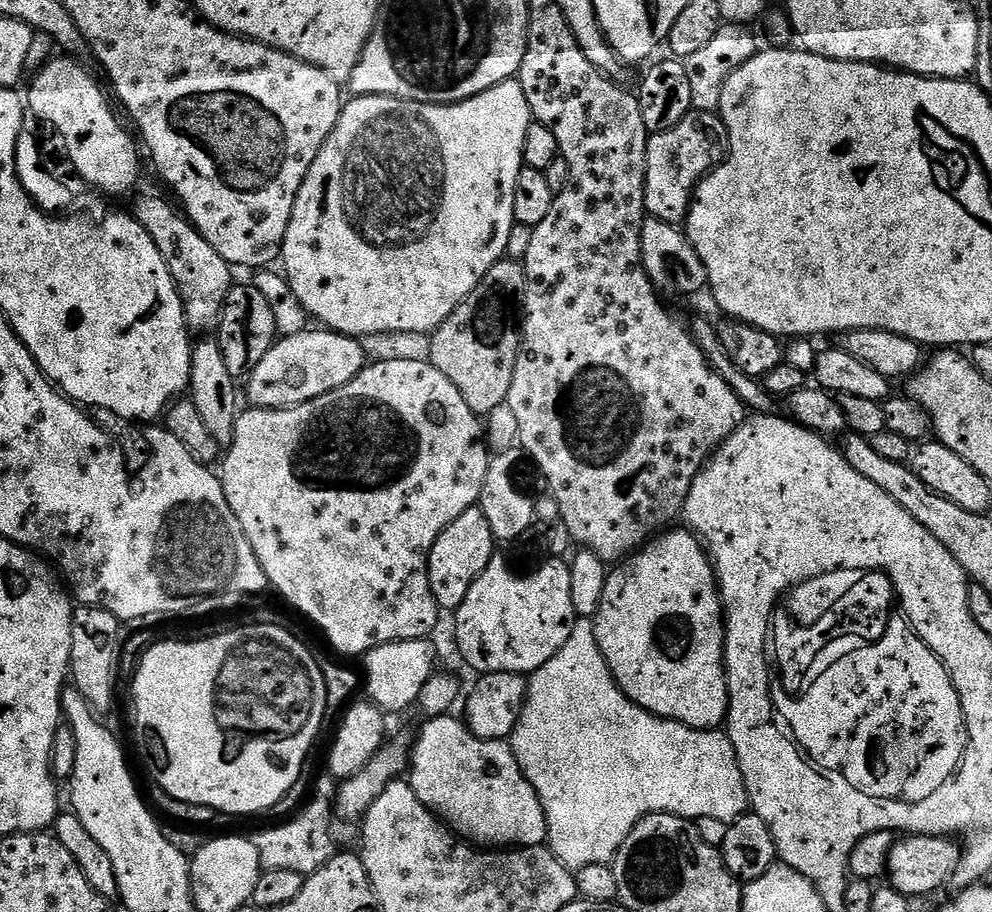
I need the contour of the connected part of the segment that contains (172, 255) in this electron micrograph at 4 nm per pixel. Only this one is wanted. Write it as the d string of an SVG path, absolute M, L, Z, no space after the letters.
M144 196L137 202L134 215L136 221L146 230L146 234L154 238L158 254L166 258L166 266L182 298L184 317L189 329L193 333L200 332L196 334L208 334L211 333L208 332L211 328L213 331L219 325L226 294L234 283L234 268L233 265L227 264L222 254L218 254L218 250L214 250L214 246L210 246L210 242L206 242L206 238L202 238L200 231L182 214L181 209L169 200L151 200L150 197Z

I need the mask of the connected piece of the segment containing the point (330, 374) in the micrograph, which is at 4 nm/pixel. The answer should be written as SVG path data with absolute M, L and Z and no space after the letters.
M319 330L320 332L296 332L293 336L277 339L276 343L272 345L272 349L266 354L266 358L262 358L262 362L258 362L258 366L252 369L246 377L246 383L248 383L248 400L247 403L254 408L293 408L298 406L302 402L310 402L314 398L318 398L322 394L327 392L333 392L336 388L346 386L350 381L356 377L359 372L366 367L366 359L364 360L364 348L359 339L344 336L341 332L333 332L331 330Z

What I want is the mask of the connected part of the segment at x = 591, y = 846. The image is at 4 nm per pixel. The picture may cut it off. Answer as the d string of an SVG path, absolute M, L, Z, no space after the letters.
M588 618L577 619L570 638L566 638L566 646L562 646L562 650L558 650L558 654L554 654L554 658L550 658L550 662L546 662L546 666L531 673L528 680L528 696L524 699L524 709L518 718L516 729L512 731L510 743L522 774L530 782L530 786L534 786L534 790L542 802L542 810L546 814L546 826L548 827L546 847L554 853L558 862L562 862L573 870L582 866L611 864L616 859L616 851L622 846L622 842L626 842L626 838L634 830L634 826L644 817L652 815L653 812L683 816L685 820L693 822L698 818L718 818L731 822L745 815L750 808L748 791L742 774L738 770L738 760L727 731L691 728L685 724L650 714L646 710L642 710L642 706L638 706L633 700L626 698L626 694L612 677L610 666L598 646L596 625Z

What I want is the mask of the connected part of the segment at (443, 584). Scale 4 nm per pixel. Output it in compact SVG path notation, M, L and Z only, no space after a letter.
M477 506L466 510L442 534L438 534L438 542L428 555L428 577L430 578L430 590L434 594L434 602L445 613L455 613L457 608L466 602L466 594L470 594L470 586L474 586L476 579L486 570L486 566L492 561L498 552L498 541L494 530L490 530L490 522L486 514Z

